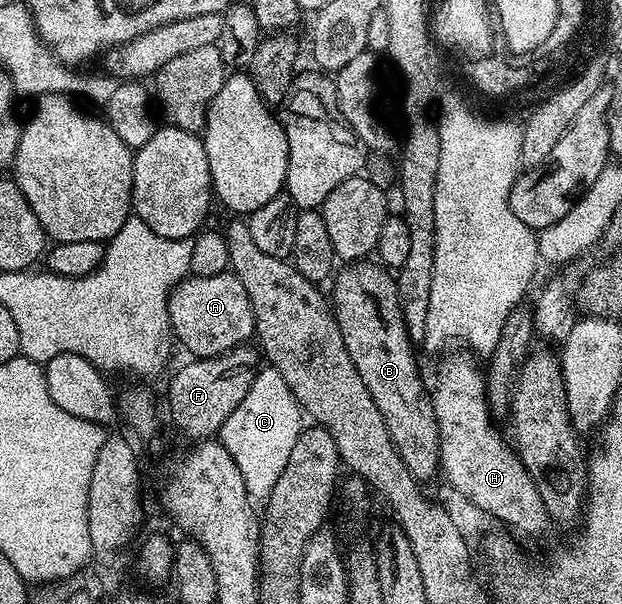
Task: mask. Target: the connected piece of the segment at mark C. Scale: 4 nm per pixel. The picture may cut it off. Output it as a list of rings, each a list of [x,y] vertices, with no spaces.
[[[269,366],[263,367],[250,384],[244,402],[228,414],[222,423],[220,442],[232,454],[232,462],[240,469],[244,486],[251,498],[258,492],[272,494],[272,488],[279,481],[280,474],[287,465],[292,446],[304,429],[304,413],[298,400],[292,394],[288,382],[279,372]]]

